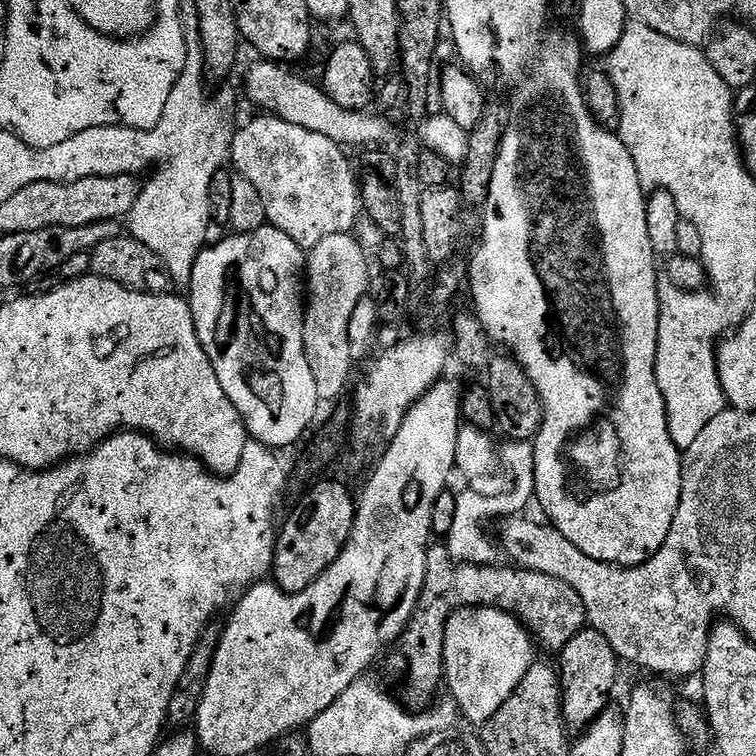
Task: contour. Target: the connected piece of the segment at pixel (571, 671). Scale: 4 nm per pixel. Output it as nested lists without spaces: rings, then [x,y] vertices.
[[[591,626],[584,627],[559,653],[558,671],[564,705],[563,723],[576,734],[583,733],[609,707],[608,699],[616,688],[618,657],[610,642]]]

